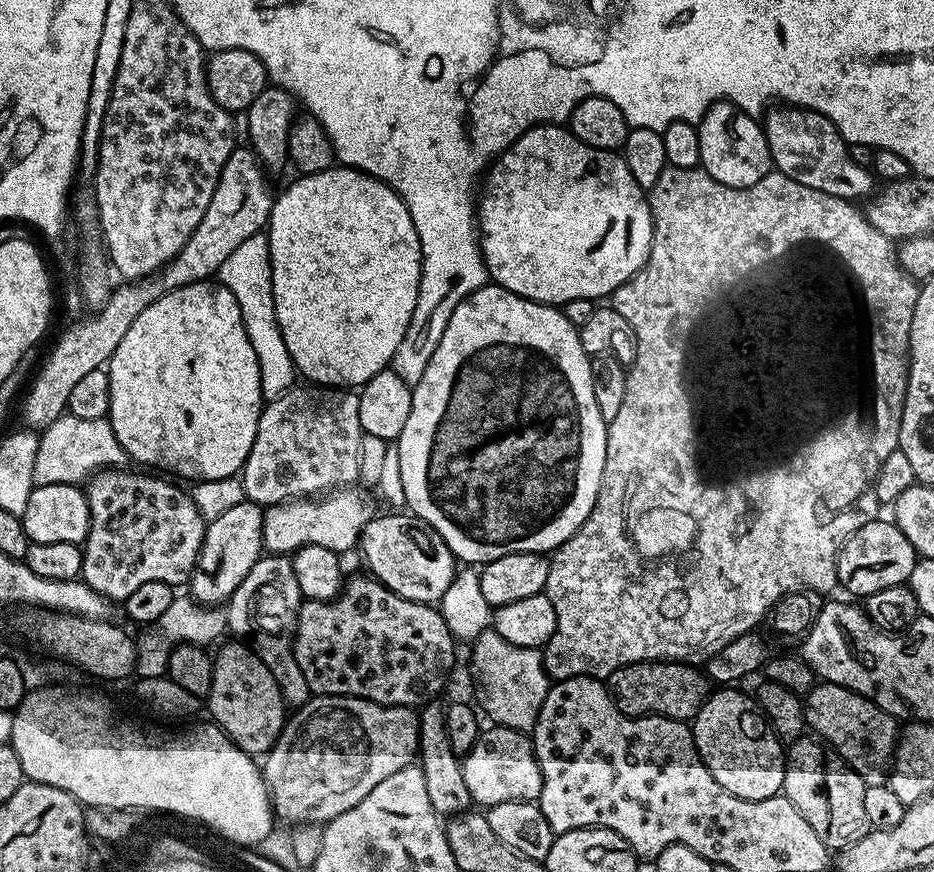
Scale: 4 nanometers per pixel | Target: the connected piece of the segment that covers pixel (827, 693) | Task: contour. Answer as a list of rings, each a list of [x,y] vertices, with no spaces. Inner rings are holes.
[[[827,682],[813,683],[802,703],[804,722],[813,737],[819,738],[831,751],[849,761],[865,785],[885,783],[886,764],[880,759],[889,755],[898,736],[898,724],[893,717],[882,711],[873,700]]]

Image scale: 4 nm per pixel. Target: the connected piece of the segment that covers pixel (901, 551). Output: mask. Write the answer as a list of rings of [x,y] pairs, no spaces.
[[[877,518],[858,529],[842,546],[840,557],[836,560],[836,579],[839,587],[841,589],[844,587],[850,595],[867,598],[878,594],[878,590],[886,590],[890,586],[899,584],[908,584],[917,563],[918,557],[914,546],[910,546],[910,538],[906,538],[906,534],[902,534],[902,530],[898,530],[891,519]]]

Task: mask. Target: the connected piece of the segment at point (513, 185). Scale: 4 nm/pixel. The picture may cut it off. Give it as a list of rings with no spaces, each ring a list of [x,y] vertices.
[[[535,124],[528,128],[504,152],[496,157],[494,163],[487,169],[484,197],[478,200],[478,243],[480,254],[486,261],[489,277],[501,288],[510,290],[527,300],[536,300],[540,304],[563,306],[574,299],[588,299],[600,302],[611,297],[612,293],[629,280],[639,268],[648,262],[652,249],[652,212],[648,209],[648,197],[645,189],[634,182],[634,174],[630,174],[630,166],[626,166],[623,155],[619,151],[607,152],[601,148],[592,148],[582,142],[567,127],[559,124]]]

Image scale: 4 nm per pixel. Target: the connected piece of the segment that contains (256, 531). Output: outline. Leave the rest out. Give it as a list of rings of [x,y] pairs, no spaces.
[[[245,499],[238,506],[230,506],[226,514],[214,518],[204,531],[204,545],[200,551],[198,570],[193,572],[190,581],[191,599],[205,606],[220,606],[232,595],[242,578],[250,574],[250,570],[262,559],[264,539],[265,509]]]

